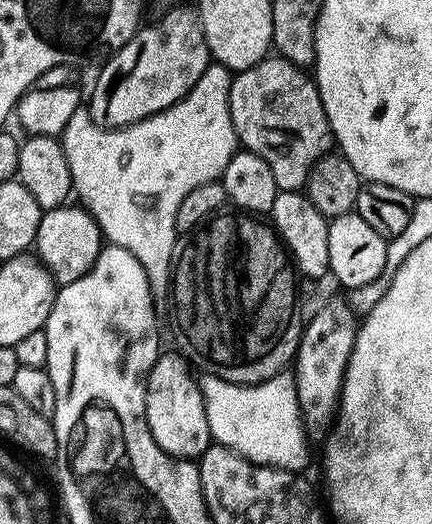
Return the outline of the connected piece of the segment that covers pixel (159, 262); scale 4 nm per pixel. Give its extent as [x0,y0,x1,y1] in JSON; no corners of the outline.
[59,63,239,294]

